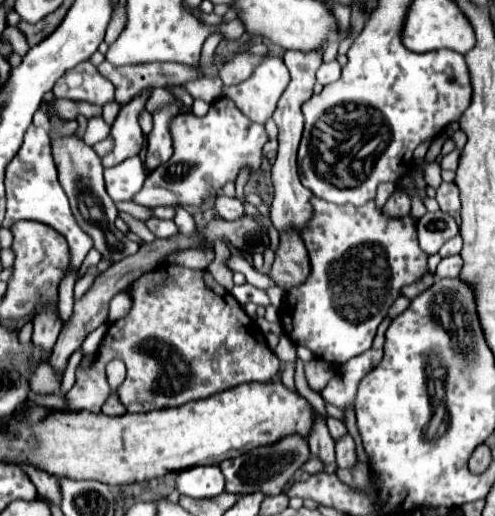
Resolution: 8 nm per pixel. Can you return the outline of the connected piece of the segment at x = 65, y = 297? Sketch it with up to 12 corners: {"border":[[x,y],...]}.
{"border":[[74,273],[60,283],[58,313],[62,325],[72,317],[74,307]]}

